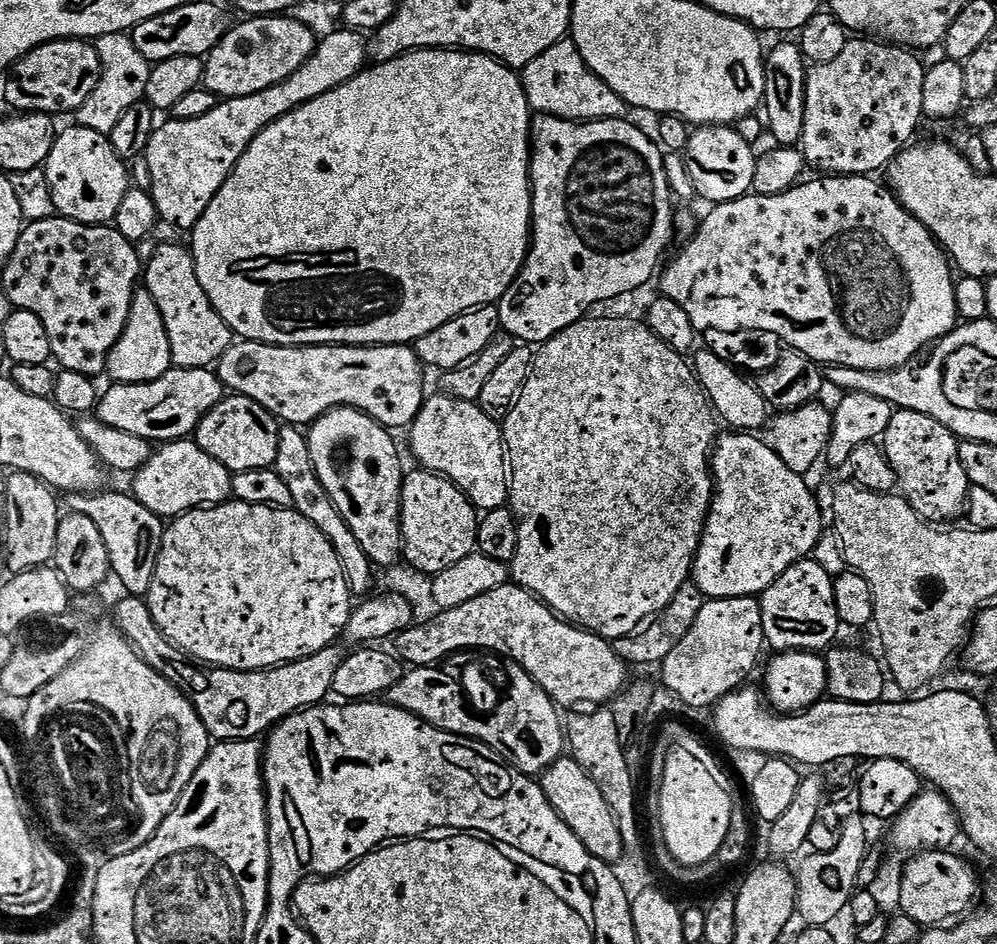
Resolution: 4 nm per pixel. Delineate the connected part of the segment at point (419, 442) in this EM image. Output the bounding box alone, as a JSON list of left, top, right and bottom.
[410,394,510,513]

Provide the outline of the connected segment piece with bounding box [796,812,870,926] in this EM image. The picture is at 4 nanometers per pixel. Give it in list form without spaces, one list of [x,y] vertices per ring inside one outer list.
[[[856,813],[846,818],[842,840],[834,850],[811,853],[796,874],[796,907],[799,915],[804,915],[808,926],[828,926],[840,911],[849,907],[857,891],[857,876],[862,862],[866,859],[869,846],[868,832],[864,826],[865,817]]]

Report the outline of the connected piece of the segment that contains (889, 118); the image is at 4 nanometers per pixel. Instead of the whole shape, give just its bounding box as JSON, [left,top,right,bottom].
[798,38,925,176]

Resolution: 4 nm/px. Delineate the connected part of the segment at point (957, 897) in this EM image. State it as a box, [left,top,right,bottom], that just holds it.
[899,850,976,926]

